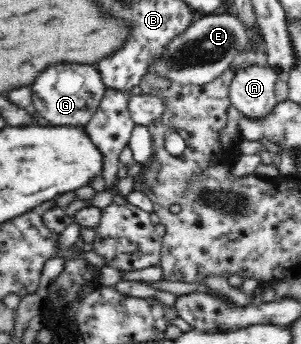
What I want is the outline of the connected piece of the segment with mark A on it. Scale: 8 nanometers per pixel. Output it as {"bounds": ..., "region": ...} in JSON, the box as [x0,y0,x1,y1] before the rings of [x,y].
{"bounds":[229,66,278,118],"region":[[[270,66],[238,68],[229,85],[231,105],[248,118],[263,118],[276,105],[278,71]]]}

